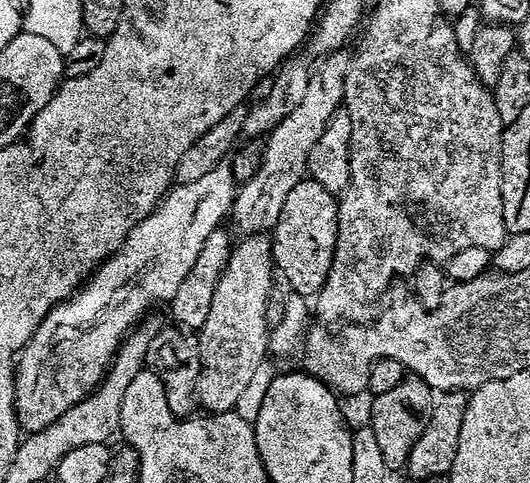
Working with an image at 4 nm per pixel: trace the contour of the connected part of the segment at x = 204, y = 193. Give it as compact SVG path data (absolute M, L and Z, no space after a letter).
M221 164L210 168L206 176L190 184L176 184L160 199L160 205L148 214L126 236L124 243L111 258L96 267L91 278L76 291L72 297L59 302L52 311L38 324L34 336L20 351L16 359L16 419L20 422L21 431L33 434L50 424L66 408L78 404L85 394L92 393L99 386L107 372L116 349L129 333L141 321L147 306L155 302L167 303L178 292L178 284L186 280L186 272L194 268L202 244L210 232L221 229L223 218L229 217L232 201L236 199L238 181L232 174L231 165Z

